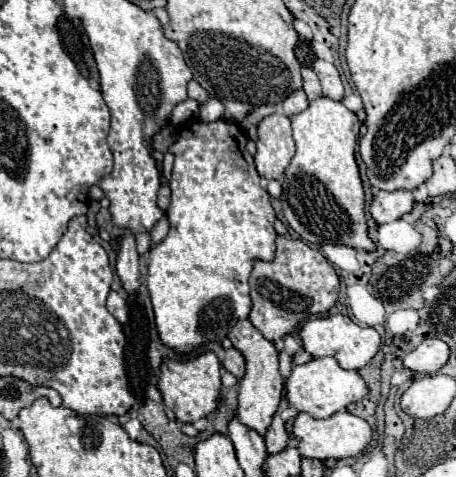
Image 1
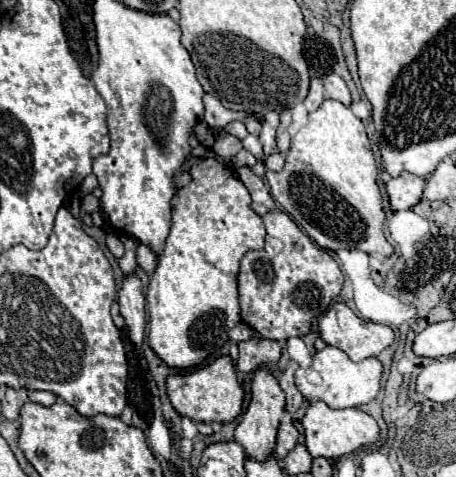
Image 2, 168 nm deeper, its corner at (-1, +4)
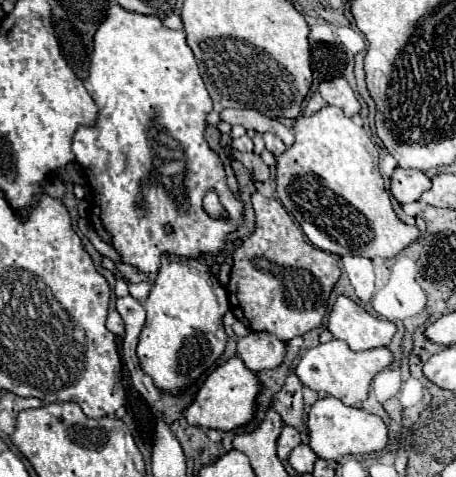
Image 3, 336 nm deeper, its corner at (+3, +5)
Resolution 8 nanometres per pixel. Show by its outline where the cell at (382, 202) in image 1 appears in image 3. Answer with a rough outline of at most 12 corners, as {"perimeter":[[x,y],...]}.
{"perimeter":[[415,169],[391,175],[391,193],[401,205],[419,201],[431,187]]}

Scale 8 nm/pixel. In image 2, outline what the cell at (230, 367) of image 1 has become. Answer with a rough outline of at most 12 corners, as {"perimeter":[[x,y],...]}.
{"perimeter":[[275,340],[239,342],[237,370],[267,368],[281,356]]}

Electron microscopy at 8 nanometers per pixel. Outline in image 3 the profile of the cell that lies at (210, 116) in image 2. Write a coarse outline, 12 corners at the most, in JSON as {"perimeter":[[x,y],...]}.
{"perimeter":[[223,109],[221,121],[257,133],[271,131],[287,147],[293,131],[253,109]]}

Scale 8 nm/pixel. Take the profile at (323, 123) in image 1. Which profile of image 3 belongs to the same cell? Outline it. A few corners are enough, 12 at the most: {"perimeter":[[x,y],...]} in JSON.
{"perimeter":[[333,105],[293,121],[277,197],[335,255],[395,257],[379,153]]}

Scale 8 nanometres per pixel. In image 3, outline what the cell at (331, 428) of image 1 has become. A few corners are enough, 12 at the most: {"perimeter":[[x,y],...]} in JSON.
{"perimeter":[[335,397],[311,405],[309,447],[321,459],[387,445],[381,417]]}

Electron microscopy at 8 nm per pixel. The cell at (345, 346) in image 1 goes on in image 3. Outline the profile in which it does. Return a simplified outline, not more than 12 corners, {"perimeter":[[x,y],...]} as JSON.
{"perimeter":[[343,295],[327,329],[351,351],[385,347],[397,331]]}

